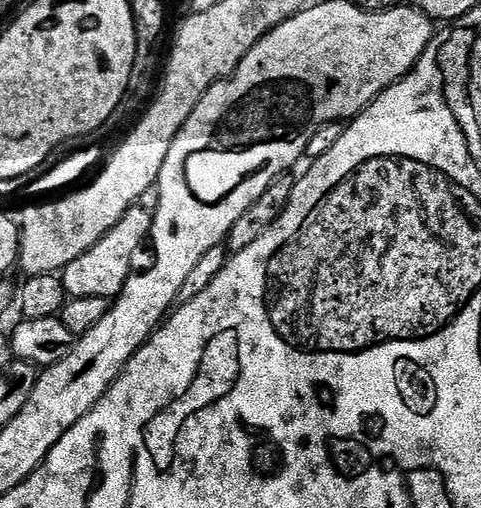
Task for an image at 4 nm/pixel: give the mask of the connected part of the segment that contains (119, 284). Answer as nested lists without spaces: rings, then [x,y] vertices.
[[[136,204],[128,208],[125,216],[93,248],[89,248],[77,260],[73,260],[62,270],[63,287],[71,298],[84,298],[85,296],[101,296],[113,300],[125,288],[129,276],[133,273],[131,266],[135,262],[135,253],[151,237],[151,220],[153,214],[147,210],[146,205]]]

